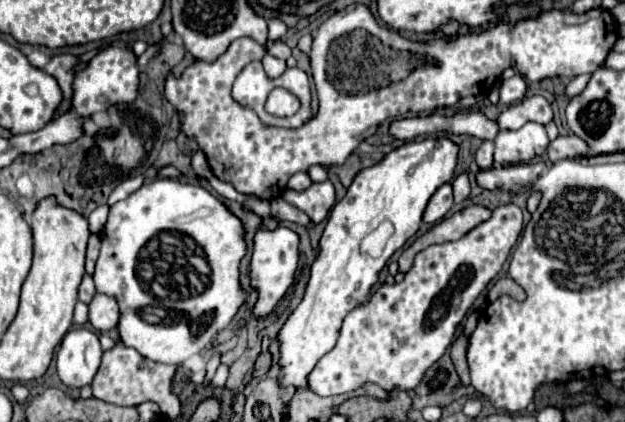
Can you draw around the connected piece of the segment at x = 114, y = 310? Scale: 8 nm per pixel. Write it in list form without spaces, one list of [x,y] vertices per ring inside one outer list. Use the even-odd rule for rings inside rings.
[[[95,294],[93,302],[89,304],[89,322],[93,324],[93,328],[97,328],[99,332],[109,332],[117,328],[119,316],[121,312],[117,300],[105,294]]]

